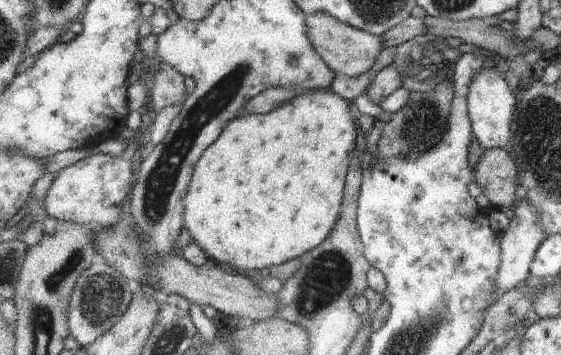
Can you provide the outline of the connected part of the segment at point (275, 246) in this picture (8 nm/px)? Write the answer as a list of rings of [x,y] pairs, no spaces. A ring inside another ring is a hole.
[[[309,90],[291,102],[276,108],[269,114],[247,114],[228,124],[220,139],[206,151],[205,156],[195,169],[193,184],[186,200],[186,228],[192,235],[193,242],[201,245],[212,257],[213,263],[229,263],[237,267],[238,271],[269,270],[274,266],[302,258],[309,251],[320,247],[334,231],[338,220],[341,219],[347,177],[352,167],[353,157],[356,155],[356,141],[358,141],[358,127],[354,121],[354,113],[350,103],[330,90]]]

